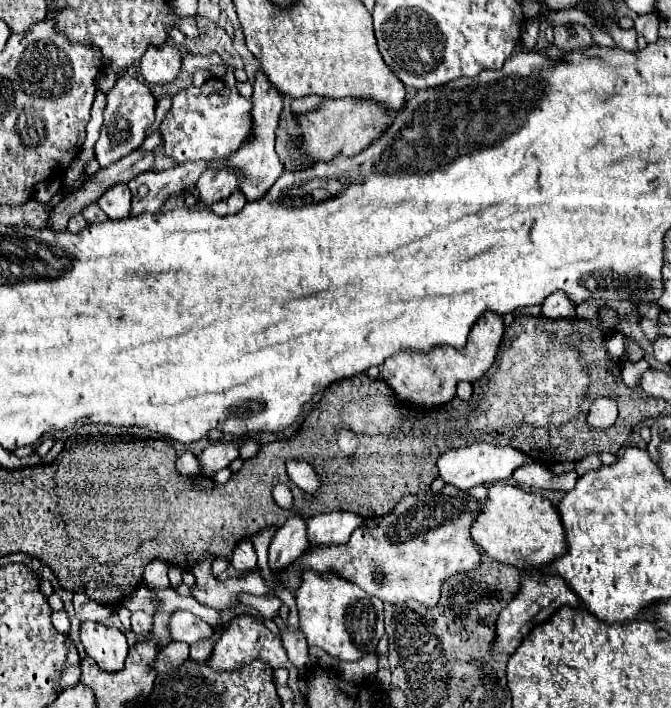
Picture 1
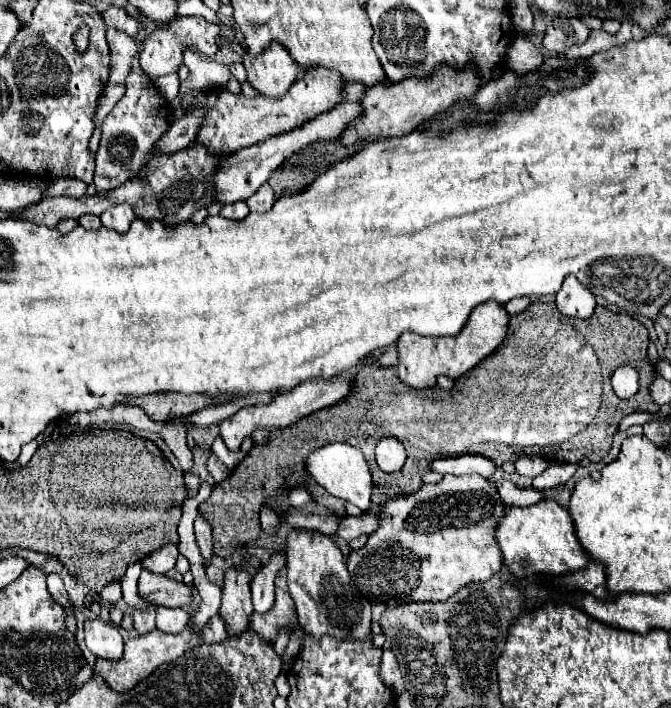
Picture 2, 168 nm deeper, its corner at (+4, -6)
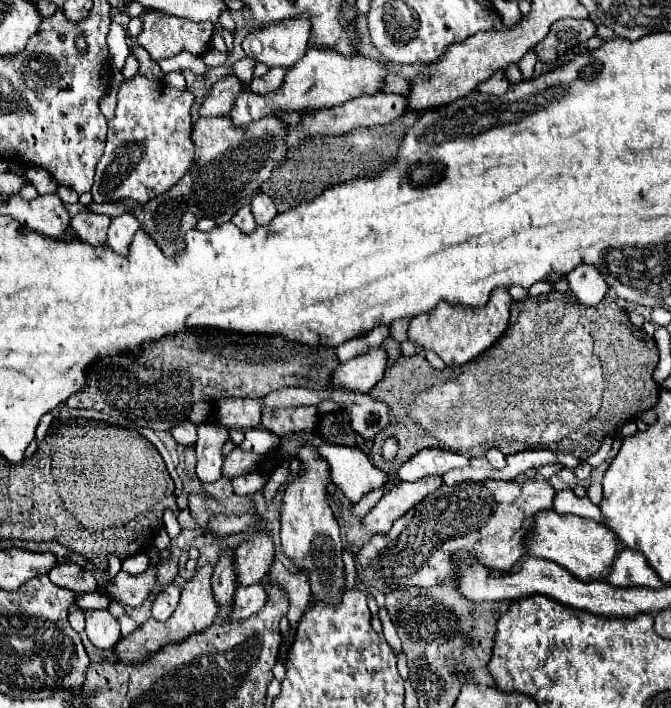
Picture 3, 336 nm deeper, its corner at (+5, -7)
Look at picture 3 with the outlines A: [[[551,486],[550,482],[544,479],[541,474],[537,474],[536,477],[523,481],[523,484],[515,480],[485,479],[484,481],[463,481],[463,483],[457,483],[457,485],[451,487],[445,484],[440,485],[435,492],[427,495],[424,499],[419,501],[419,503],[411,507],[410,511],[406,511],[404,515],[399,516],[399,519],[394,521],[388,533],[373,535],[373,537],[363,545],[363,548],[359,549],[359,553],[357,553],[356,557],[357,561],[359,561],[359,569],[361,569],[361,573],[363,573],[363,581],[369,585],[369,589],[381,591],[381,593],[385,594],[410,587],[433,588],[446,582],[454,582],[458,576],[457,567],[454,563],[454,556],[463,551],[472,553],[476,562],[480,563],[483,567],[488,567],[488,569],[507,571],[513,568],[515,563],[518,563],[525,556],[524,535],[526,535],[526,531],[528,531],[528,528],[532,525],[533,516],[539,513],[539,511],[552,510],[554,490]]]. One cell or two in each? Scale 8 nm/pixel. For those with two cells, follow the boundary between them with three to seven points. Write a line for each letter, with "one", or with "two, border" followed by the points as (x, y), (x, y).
A: one

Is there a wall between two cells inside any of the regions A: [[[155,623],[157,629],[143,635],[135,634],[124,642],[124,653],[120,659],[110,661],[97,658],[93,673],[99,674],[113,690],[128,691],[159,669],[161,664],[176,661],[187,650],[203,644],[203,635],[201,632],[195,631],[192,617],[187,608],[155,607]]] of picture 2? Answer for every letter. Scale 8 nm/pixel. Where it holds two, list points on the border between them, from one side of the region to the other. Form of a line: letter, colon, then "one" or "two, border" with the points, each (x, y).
A: two, border (191, 621), (177, 633), (169, 633), (162, 629), (157, 629)

